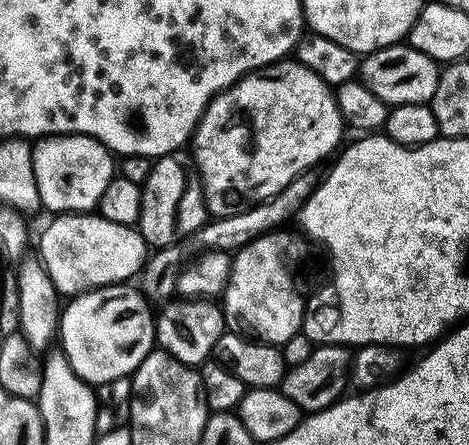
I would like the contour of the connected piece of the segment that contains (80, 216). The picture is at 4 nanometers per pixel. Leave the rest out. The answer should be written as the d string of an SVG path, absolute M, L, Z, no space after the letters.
M60 213L40 235L38 258L57 292L75 297L100 287L124 285L145 266L150 248L136 227L106 221L99 213Z

